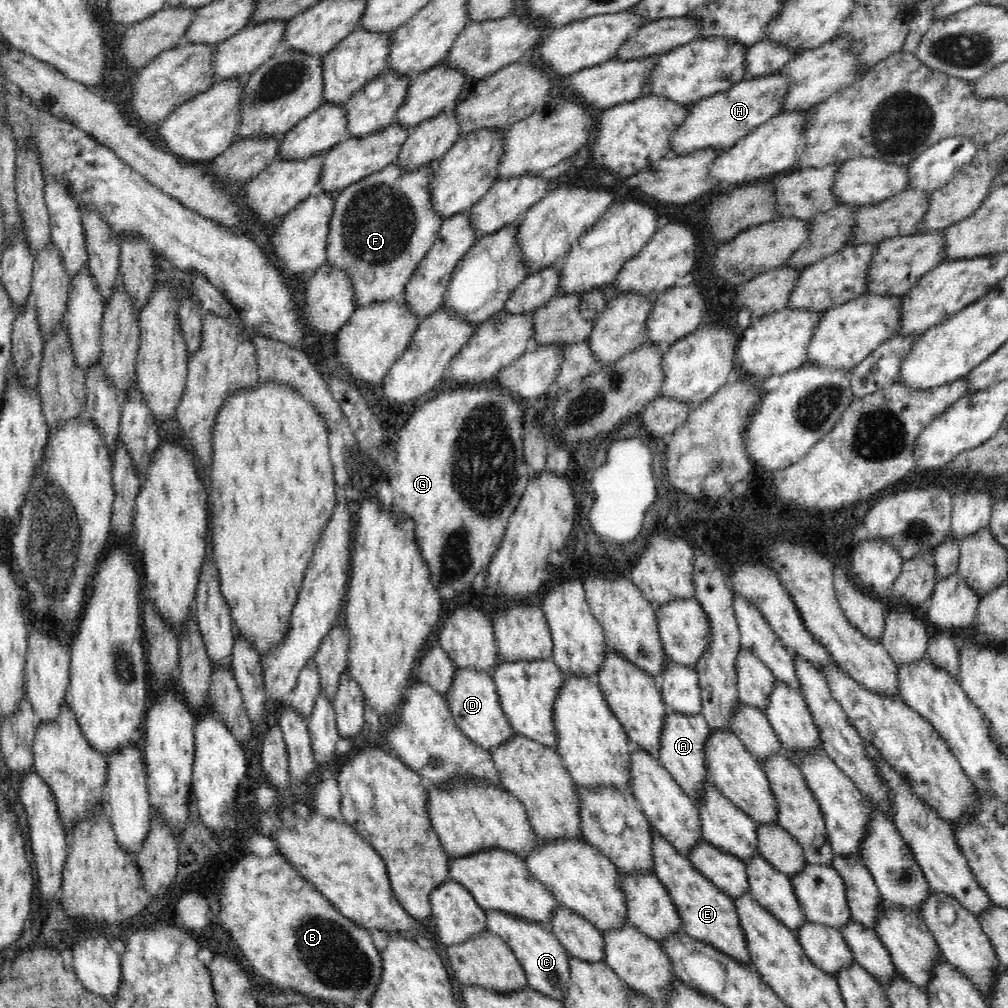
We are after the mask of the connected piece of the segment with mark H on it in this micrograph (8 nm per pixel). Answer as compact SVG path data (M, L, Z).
M778 70L764 76L746 77L731 86L730 90L699 100L690 108L688 116L677 126L675 133L671 136L673 152L677 156L682 156L694 150L732 148L735 142L751 130L782 113L788 85L785 76Z

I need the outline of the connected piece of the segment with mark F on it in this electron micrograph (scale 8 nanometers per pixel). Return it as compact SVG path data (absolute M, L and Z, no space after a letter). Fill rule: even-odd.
M395 161L335 196L326 262L348 275L357 306L403 296L411 274L432 248L443 221L432 208L429 195L434 170L431 165L402 172Z

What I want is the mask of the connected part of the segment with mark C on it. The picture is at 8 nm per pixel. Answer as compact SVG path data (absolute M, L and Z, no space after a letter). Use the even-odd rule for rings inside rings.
M484 910L487 917L488 931L504 939L510 945L512 952L526 973L528 984L534 990L554 998L564 1000L568 996L568 982L570 982L570 953L564 945L554 936L550 929L540 927L510 914L500 913L499 910Z

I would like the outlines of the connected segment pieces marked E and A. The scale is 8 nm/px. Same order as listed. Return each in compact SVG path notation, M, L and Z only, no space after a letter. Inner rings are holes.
M652 828L654 873L668 889L682 920L682 929L688 937L709 944L720 952L752 967L748 941L742 929L734 899L710 882L689 860Z
M672 711L666 714L664 728L660 734L660 750L657 751L656 758L678 782L682 791L695 802L701 800L705 792L705 783L713 780L712 775L706 769L706 738L710 730L702 712L688 716Z

